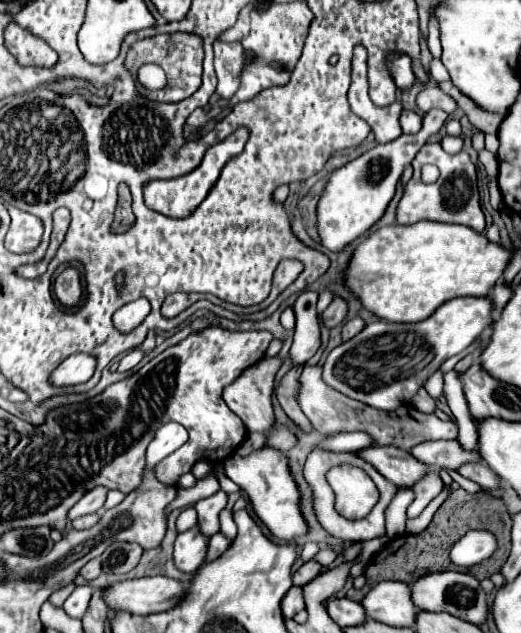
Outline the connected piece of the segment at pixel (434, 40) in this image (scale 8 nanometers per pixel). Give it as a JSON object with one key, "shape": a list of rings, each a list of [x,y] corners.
{"shape":[[[430,17],[430,33],[428,33],[428,47],[430,47],[430,53],[432,55],[440,55],[442,49],[440,49],[440,31],[438,31],[438,21],[434,17]]]}

